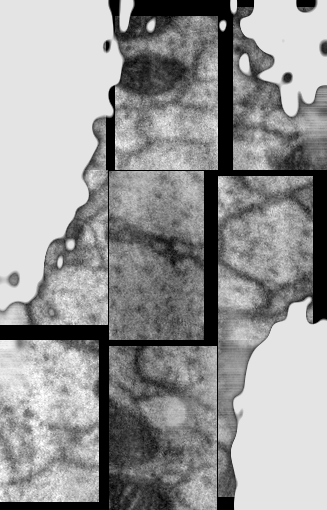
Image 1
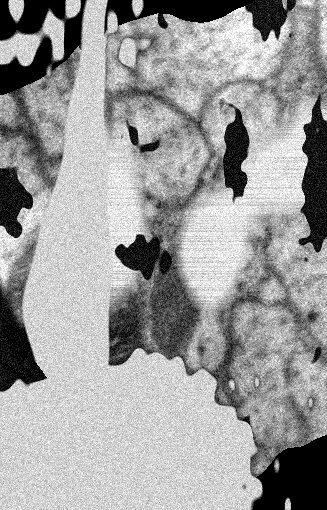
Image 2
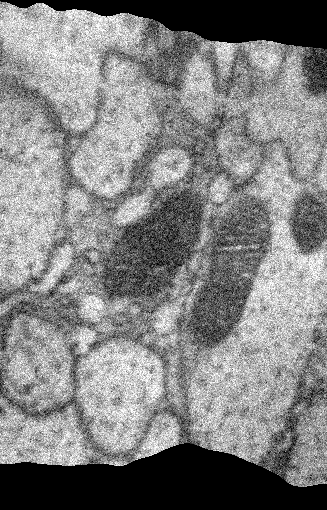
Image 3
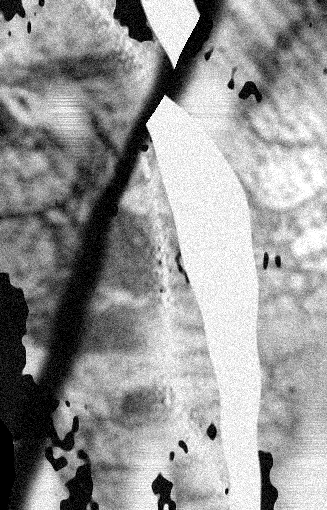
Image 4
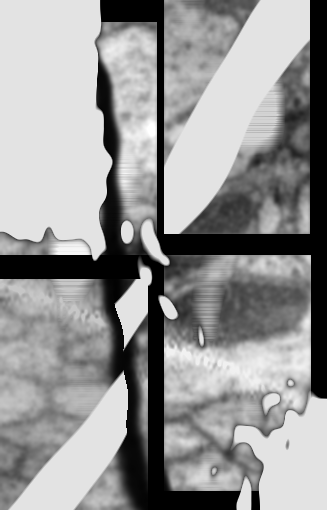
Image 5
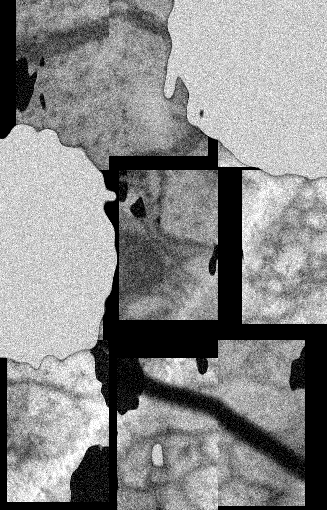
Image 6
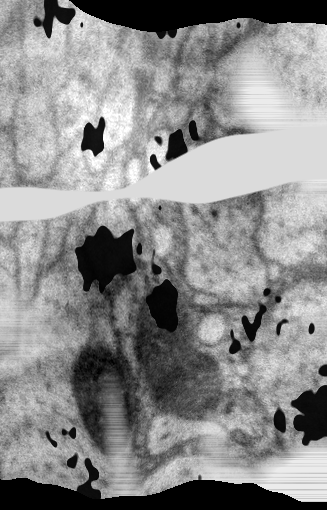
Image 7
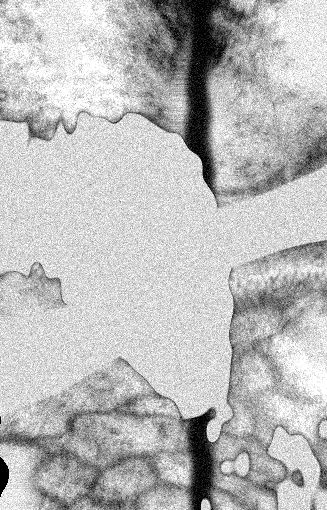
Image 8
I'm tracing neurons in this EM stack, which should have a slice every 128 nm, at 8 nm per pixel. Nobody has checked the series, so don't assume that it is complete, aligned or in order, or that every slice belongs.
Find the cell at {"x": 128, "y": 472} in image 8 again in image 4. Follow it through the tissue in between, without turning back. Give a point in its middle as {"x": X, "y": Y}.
{"x": 111, "y": 494}

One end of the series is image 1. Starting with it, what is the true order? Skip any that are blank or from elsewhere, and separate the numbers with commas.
1, 2, 3, 4, 5, 6, 7, 8

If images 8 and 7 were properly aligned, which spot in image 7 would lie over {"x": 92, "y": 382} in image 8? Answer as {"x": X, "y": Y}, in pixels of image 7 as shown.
{"x": 50, "y": 374}

